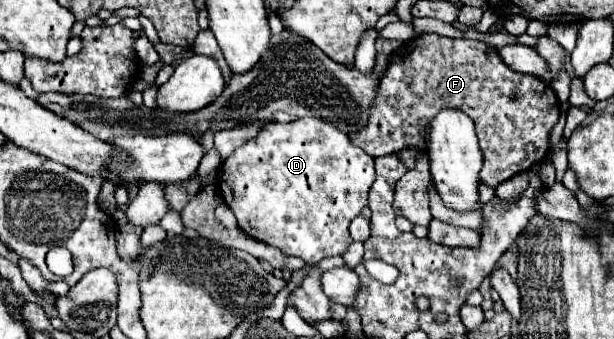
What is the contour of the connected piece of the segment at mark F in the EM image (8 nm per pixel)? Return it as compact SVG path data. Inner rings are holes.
M420 34L390 54L388 68L370 106L368 124L348 136L354 146L372 158L394 154L398 148L420 148L426 152L430 120L440 108L448 106L466 112L474 120L484 154L480 178L492 188L514 174L526 172L546 156L550 130L560 116L560 102L554 90L538 76L510 70L500 60L498 50L486 42Z

